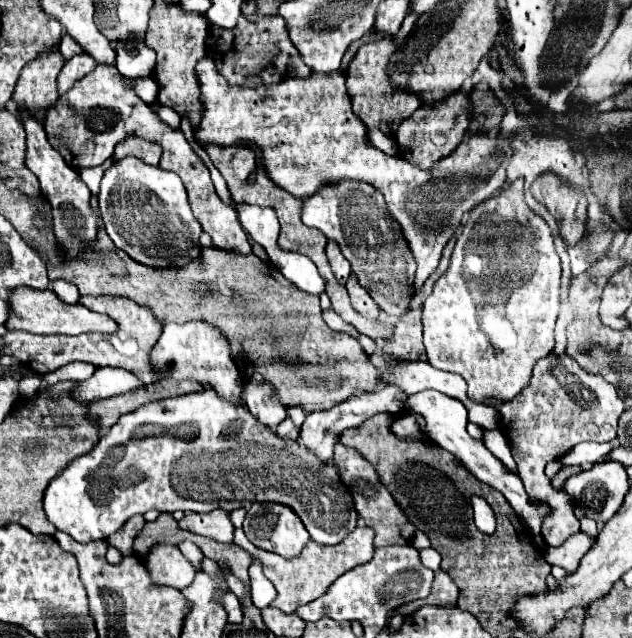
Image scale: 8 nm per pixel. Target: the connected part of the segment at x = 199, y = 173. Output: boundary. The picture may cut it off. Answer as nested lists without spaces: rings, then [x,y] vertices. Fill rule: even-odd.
[[[97,64],[93,72],[89,72],[83,80],[79,80],[71,88],[71,92],[59,96],[59,100],[47,110],[45,132],[51,146],[55,150],[61,150],[67,164],[73,168],[103,164],[113,154],[113,148],[117,146],[117,142],[125,138],[139,136],[139,138],[159,144],[163,148],[159,166],[163,170],[175,172],[183,180],[189,194],[193,216],[201,224],[203,232],[211,236],[213,246],[233,252],[233,254],[243,254],[243,256],[253,254],[249,238],[237,220],[235,208],[221,202],[211,182],[209,168],[193,152],[183,132],[173,130],[167,124],[163,124],[159,116],[145,102],[139,102],[139,98],[131,94],[131,90],[123,90],[123,82],[119,82],[117,70],[107,70],[107,66]]]

